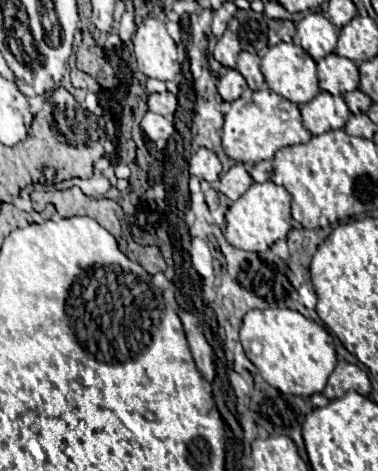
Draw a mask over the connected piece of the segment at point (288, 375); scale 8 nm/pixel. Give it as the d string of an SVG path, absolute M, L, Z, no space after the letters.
M254 309L244 315L240 341L246 357L258 367L264 381L286 395L322 393L330 373L336 367L332 335L318 323L292 309Z

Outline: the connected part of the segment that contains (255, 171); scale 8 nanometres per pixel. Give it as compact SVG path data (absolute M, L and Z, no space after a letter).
M260 161L260 163L252 165L252 167L250 167L250 175L252 175L252 179L254 179L256 183L268 181L270 175L272 175L272 161Z

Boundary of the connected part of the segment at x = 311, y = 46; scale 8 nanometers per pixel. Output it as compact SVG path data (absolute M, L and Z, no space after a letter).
M314 13L298 23L296 43L314 59L320 61L336 49L340 29L332 25L324 15Z

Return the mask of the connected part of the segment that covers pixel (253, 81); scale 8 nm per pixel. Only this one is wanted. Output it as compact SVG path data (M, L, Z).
M242 51L242 53L238 55L238 65L236 65L236 69L244 75L244 79L246 79L248 87L250 87L252 91L258 91L258 89L264 87L264 75L260 73L258 63L260 63L260 57L258 57L256 53Z

